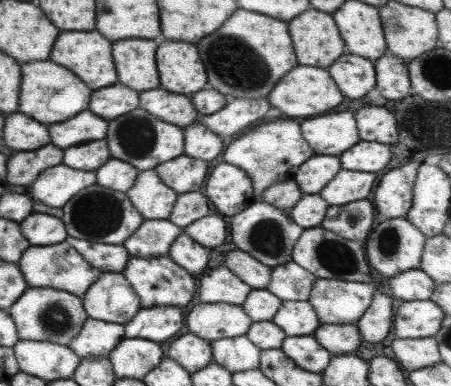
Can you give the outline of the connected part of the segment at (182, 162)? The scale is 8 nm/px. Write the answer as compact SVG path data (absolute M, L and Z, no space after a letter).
M181 154L176 159L158 164L153 171L169 189L177 194L198 192L205 181L209 163Z

